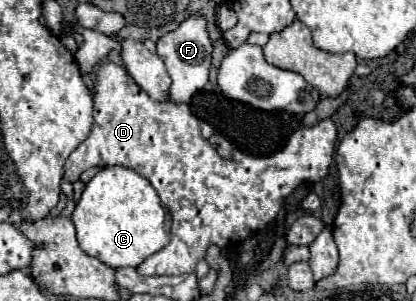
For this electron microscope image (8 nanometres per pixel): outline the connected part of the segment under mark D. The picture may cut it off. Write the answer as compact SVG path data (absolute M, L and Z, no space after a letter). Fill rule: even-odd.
M104 63L94 79L94 125L90 135L72 151L64 165L64 179L74 183L90 167L114 167L122 165L134 169L146 177L156 189L162 205L172 217L170 243L138 265L142 275L182 275L196 269L196 263L206 255L210 243L218 247L230 245L230 241L242 241L262 229L266 229L278 215L284 199L300 183L318 183L326 179L336 145L336 127L330 119L316 123L314 127L302 127L294 131L286 145L266 157L254 157L242 151L234 151L230 159L222 159L216 149L200 137L200 121L192 115L188 105L174 105L170 101L154 101L144 89L140 89L122 65Z

